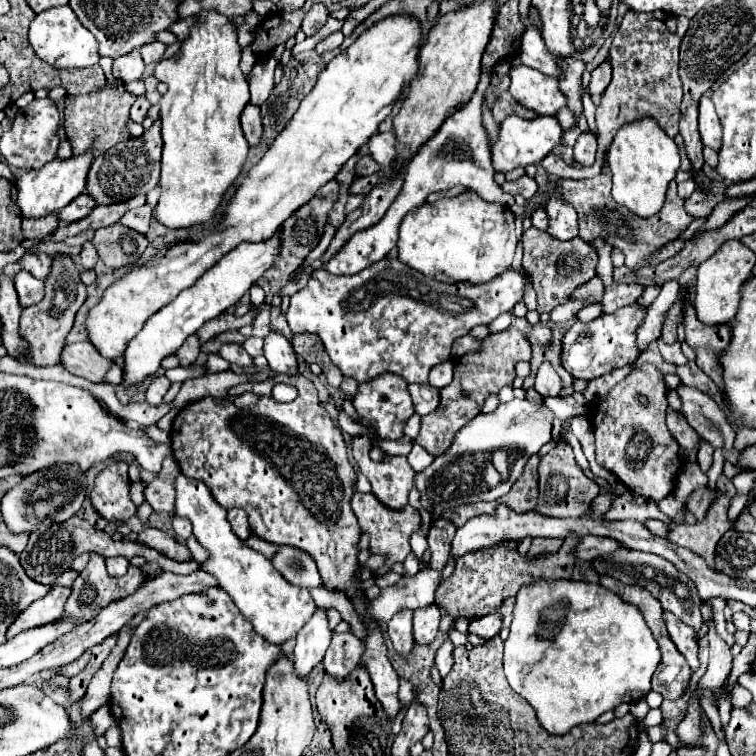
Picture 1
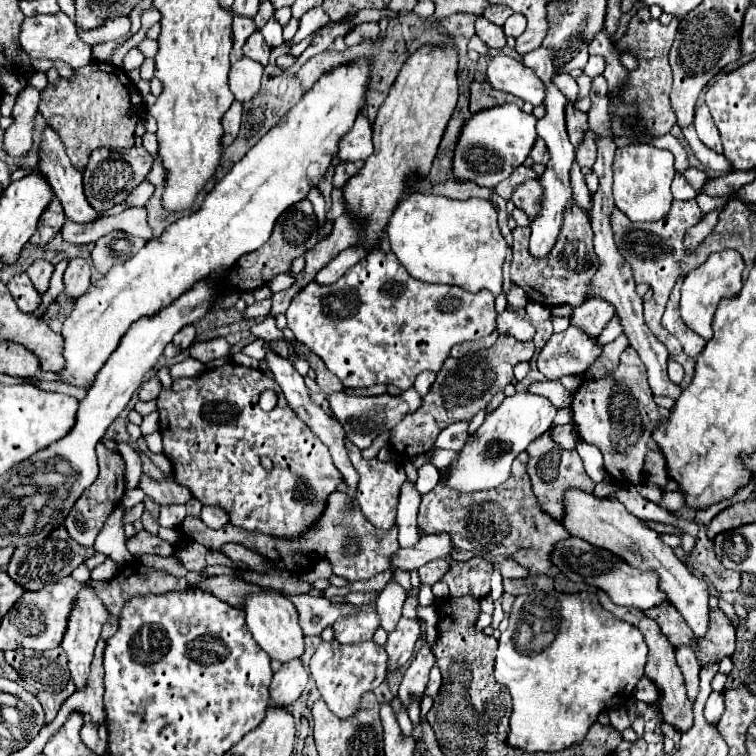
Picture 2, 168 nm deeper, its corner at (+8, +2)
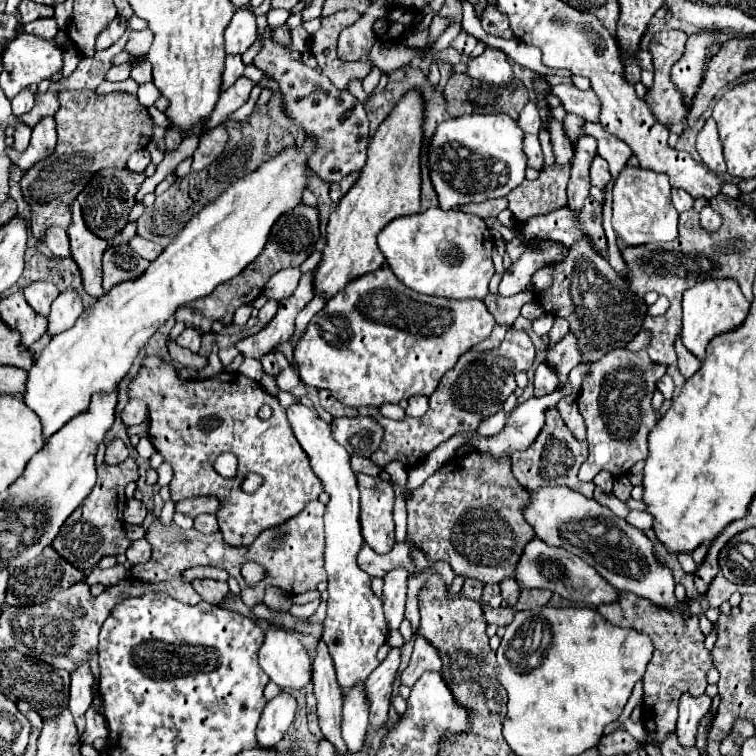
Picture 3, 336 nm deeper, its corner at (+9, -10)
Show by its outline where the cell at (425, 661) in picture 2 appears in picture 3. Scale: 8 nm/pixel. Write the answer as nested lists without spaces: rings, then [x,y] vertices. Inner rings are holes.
[[[417,634],[415,644],[413,644],[413,656],[411,656],[409,666],[401,672],[401,682],[411,688],[419,680],[419,676],[429,670],[437,670],[437,672],[441,670],[439,652],[429,640],[425,640],[421,634]]]

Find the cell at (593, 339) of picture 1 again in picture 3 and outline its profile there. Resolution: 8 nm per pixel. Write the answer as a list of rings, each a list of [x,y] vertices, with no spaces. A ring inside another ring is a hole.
[[[539,364],[535,370],[535,392],[533,396],[545,396],[557,388],[557,376],[547,364]]]

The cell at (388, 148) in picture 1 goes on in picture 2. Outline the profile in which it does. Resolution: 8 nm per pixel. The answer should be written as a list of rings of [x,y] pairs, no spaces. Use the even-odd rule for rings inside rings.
[[[358,116],[350,134],[340,140],[338,156],[342,160],[366,160],[372,154],[372,128],[368,118]]]

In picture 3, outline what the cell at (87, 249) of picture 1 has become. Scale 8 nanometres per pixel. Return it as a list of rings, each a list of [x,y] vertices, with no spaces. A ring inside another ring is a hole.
[[[67,290],[67,292],[59,294],[51,306],[47,334],[55,336],[55,334],[71,328],[75,324],[75,320],[81,316],[81,312],[83,312],[83,302],[75,290]]]

